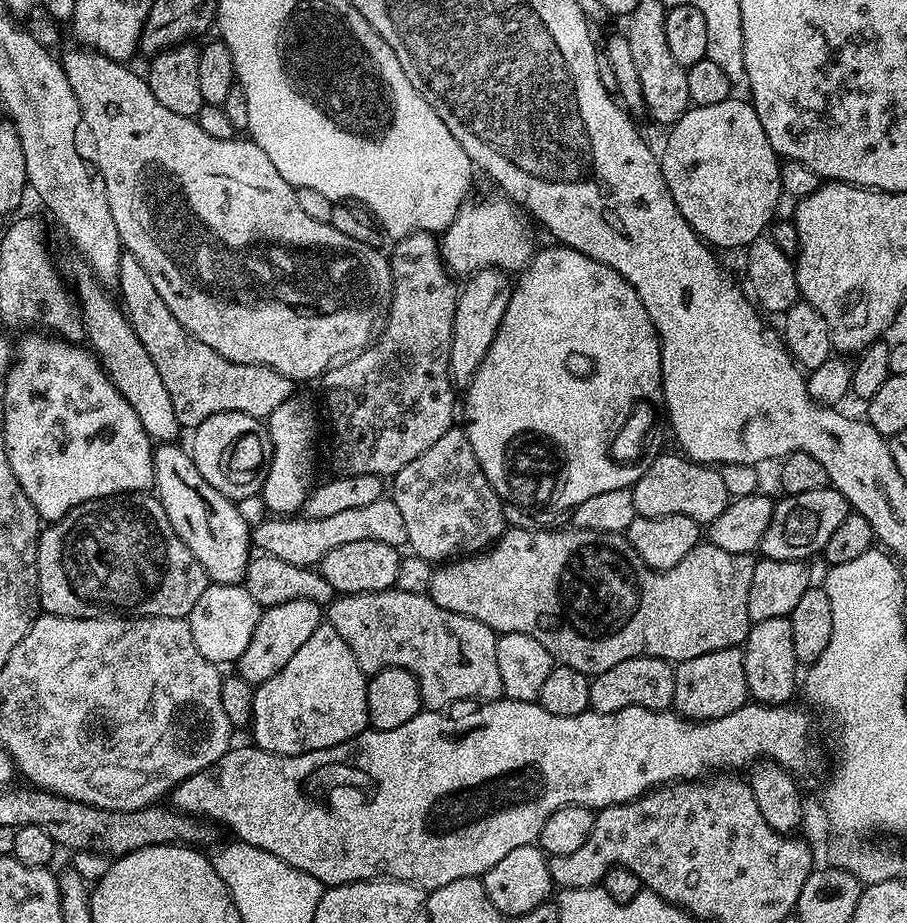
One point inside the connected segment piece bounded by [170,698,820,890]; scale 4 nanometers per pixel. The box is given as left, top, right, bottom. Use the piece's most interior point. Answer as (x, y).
(439, 799)

